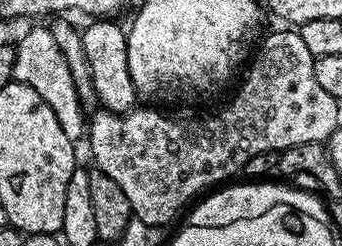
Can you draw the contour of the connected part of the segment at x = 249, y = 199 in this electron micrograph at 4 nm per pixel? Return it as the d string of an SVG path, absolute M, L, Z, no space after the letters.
M243 180L240 186L223 184L212 189L186 211L181 229L223 230L223 226L239 226L239 222L255 222L255 218L263 218L263 214L271 214L271 210L291 210L291 214L299 214L299 218L304 218L308 214L309 206L303 203L304 191L283 180L267 181L269 180Z

